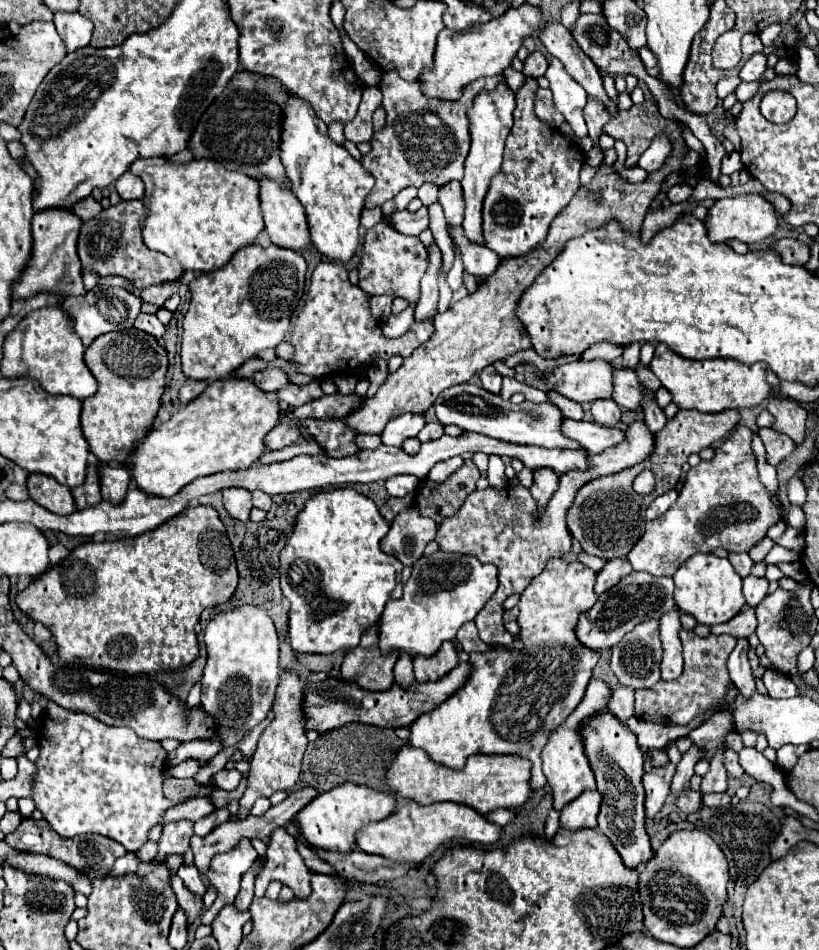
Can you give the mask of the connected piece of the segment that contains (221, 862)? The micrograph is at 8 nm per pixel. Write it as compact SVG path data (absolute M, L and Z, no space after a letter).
M240 840L230 852L224 852L224 854L214 856L214 858L218 858L214 862L216 870L210 870L208 878L214 884L214 888L218 890L218 898L214 900L212 908L208 908L200 916L202 924L212 924L214 916L218 916L218 912L222 910L222 906L234 904L234 898L236 898L236 894L240 890L242 874L246 870L250 870L250 866L254 864L256 850L250 844L250 840Z

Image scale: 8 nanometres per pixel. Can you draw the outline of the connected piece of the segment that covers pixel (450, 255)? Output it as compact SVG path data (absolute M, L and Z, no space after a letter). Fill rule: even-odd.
M436 202L432 204L430 208L430 230L434 234L434 240L438 244L438 248L442 250L442 256L444 256L444 266L442 266L442 274L444 278L448 276L450 268L452 268L452 262L454 262L454 248L452 248L452 240L446 232L446 220L444 220L444 212L442 212L442 206Z

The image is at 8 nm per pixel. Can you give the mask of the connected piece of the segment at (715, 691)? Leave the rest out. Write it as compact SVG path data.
M680 630L680 640L684 648L684 672L672 682L658 682L654 688L636 690L636 716L646 722L664 726L686 726L694 716L704 714L710 706L724 698L726 686L730 682L726 660L734 650L738 638L734 636L706 636L700 638L690 630Z

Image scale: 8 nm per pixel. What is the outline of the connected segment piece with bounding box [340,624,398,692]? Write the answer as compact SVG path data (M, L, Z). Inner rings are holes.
M374 624L374 628L368 628L368 632L362 634L358 648L344 656L340 672L344 680L354 682L364 690L388 690L394 682L392 668L396 658L394 652L390 652L390 656L378 652L378 624Z

